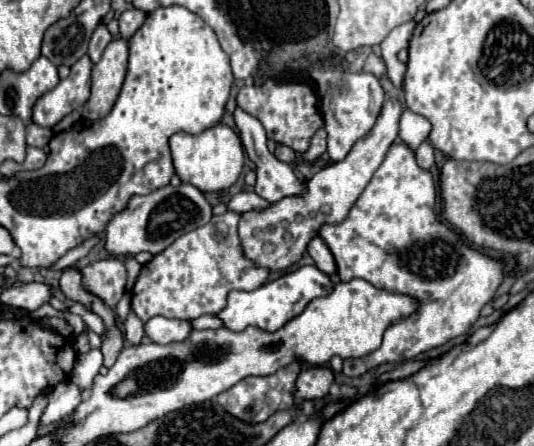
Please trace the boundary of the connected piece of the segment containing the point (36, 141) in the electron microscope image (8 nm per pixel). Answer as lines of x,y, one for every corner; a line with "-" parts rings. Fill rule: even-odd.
35,123
27,125
27,145
31,145
31,147
45,147
51,141
51,137
53,137
51,129
39,127

